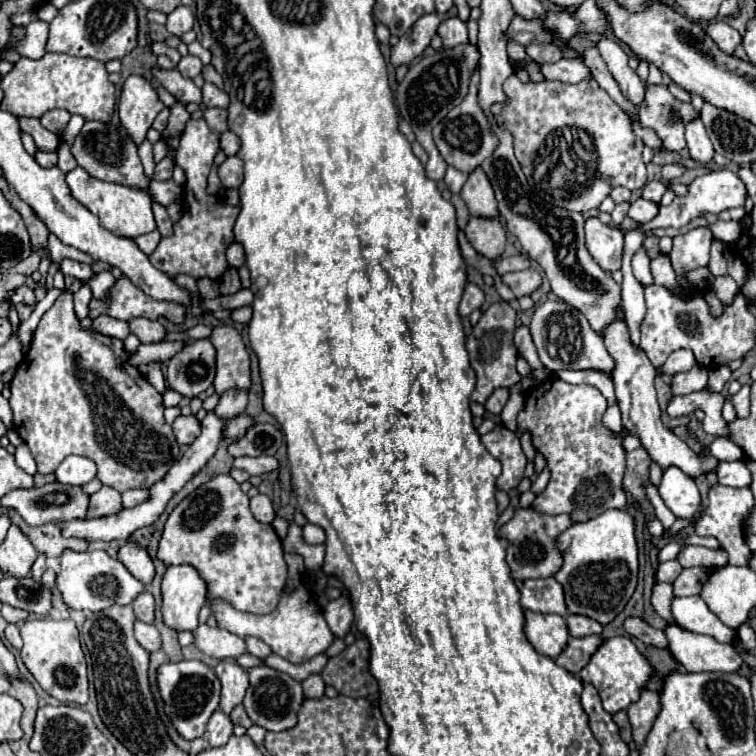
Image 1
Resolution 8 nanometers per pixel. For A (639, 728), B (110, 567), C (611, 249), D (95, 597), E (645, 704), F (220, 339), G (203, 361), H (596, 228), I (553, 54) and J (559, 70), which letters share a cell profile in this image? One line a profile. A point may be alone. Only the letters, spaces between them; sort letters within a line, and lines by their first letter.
A E
B D
C H
F
G
I
J

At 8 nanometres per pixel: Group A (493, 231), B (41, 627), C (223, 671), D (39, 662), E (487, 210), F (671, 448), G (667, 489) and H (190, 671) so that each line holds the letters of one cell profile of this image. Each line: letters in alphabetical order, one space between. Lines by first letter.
A
B D
C
E
F
G
H

